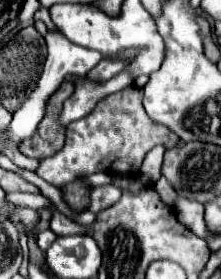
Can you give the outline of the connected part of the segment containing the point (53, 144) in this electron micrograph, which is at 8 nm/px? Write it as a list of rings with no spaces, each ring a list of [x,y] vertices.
[[[61,83],[57,93],[49,99],[49,111],[45,113],[45,119],[41,121],[33,139],[27,139],[21,143],[21,147],[19,147],[21,153],[25,153],[29,157],[49,157],[63,147],[65,127],[57,125],[57,117],[61,113],[63,101],[69,95],[73,95],[73,91],[75,91],[73,83]]]

